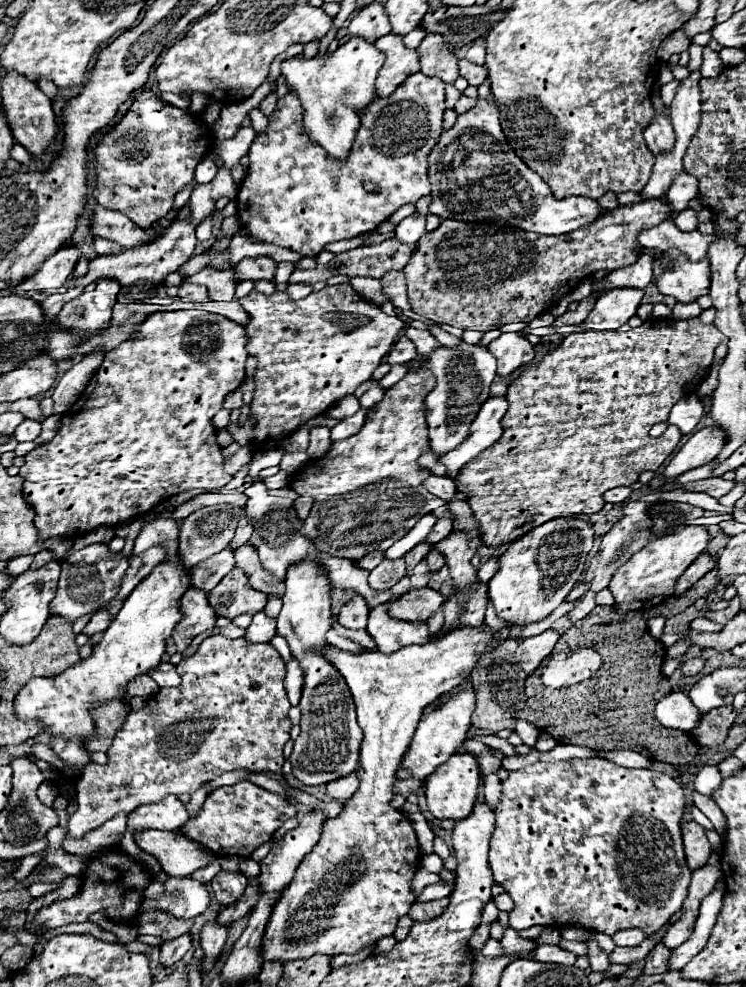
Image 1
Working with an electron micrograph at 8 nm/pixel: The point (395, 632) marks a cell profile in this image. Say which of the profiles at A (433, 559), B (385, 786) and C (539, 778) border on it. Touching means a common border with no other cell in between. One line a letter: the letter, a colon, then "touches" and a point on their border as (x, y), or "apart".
A: apart
B: touches (402, 648)
C: apart

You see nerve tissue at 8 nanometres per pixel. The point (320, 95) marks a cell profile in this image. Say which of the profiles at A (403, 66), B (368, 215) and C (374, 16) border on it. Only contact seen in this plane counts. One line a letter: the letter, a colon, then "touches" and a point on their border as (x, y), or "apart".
A: touches (380, 68)
B: touches (318, 144)
C: touches (363, 39)

